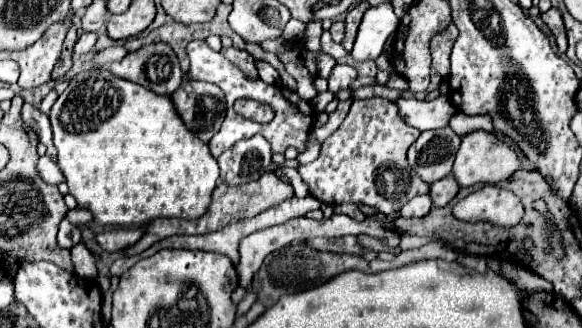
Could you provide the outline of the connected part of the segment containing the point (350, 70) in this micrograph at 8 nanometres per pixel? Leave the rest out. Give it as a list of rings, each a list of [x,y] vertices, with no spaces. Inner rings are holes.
[[[336,63],[334,69],[332,69],[332,73],[330,73],[330,79],[328,79],[328,91],[330,91],[330,93],[338,93],[338,91],[342,91],[342,89],[348,89],[354,79],[356,79],[354,67]]]

